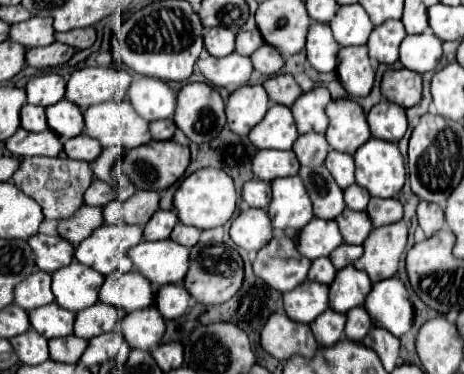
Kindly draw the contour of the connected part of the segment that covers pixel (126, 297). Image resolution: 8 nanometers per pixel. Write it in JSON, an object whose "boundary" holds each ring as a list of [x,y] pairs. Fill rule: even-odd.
{"boundary":[[[137,270],[125,272],[113,272],[105,277],[105,284],[99,290],[99,300],[121,308],[125,312],[133,312],[133,310],[141,310],[153,304],[155,292],[149,284],[149,280],[139,274]]]}

